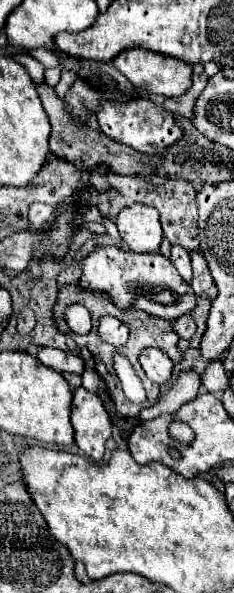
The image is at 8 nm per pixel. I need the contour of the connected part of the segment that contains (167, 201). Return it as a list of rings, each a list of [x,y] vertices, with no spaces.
[[[106,172],[106,182],[108,182],[108,188],[120,192],[128,202],[140,202],[140,204],[154,206],[160,212],[160,224],[170,244],[180,244],[186,250],[200,248],[200,236],[198,236],[198,224],[196,224],[196,218],[198,218],[196,190],[190,182],[168,180],[166,184],[152,184],[140,176],[122,176],[116,172]]]

